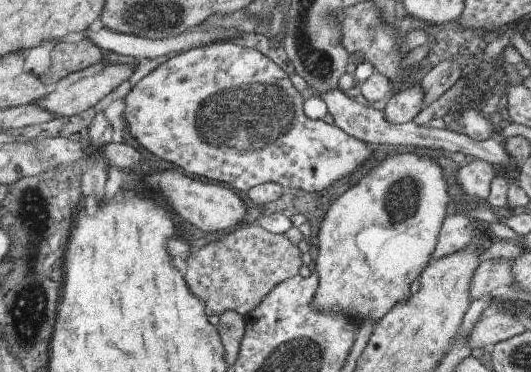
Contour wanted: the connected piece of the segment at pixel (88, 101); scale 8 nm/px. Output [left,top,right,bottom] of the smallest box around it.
[38,60,138,118]

